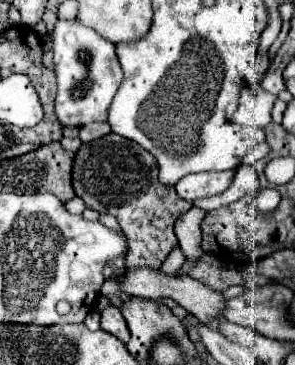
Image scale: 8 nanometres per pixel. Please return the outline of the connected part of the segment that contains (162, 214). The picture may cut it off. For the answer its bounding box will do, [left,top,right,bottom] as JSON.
[72,132,192,268]

